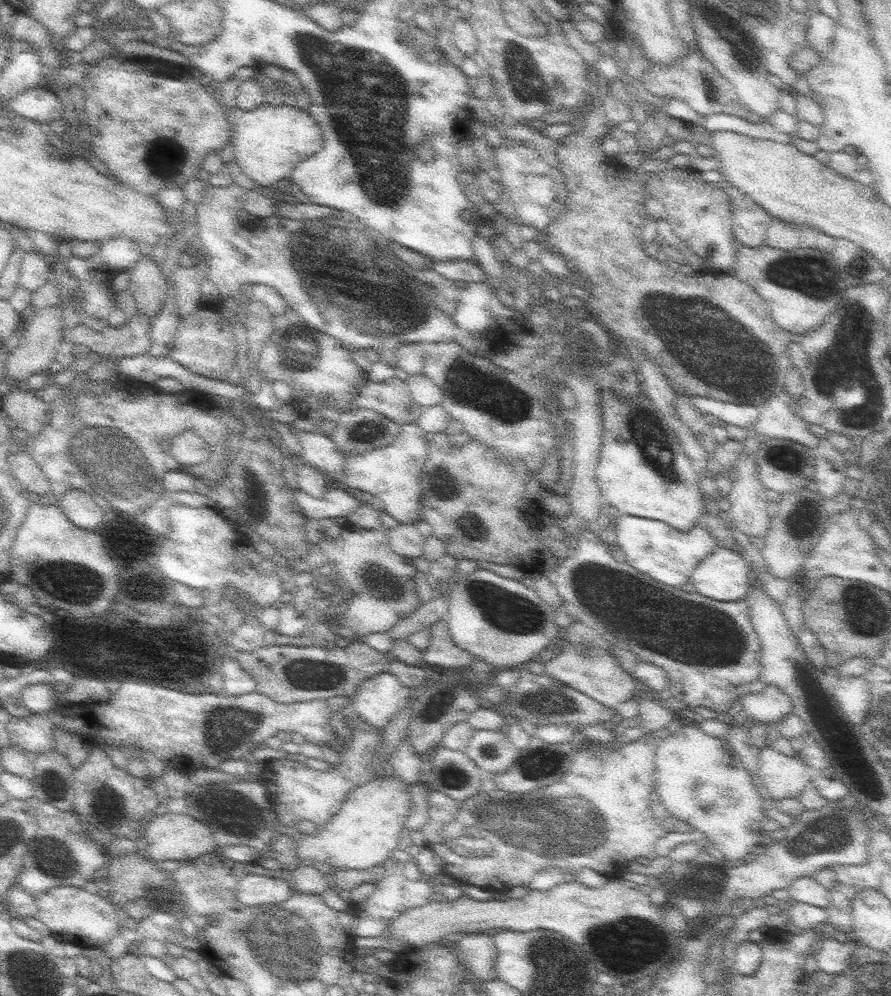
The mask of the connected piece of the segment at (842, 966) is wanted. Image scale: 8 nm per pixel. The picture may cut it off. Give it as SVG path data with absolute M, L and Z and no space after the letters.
M823 938L817 946L815 946L815 960L821 972L825 974L835 974L839 976L841 972L845 972L851 966L851 956L857 948L857 940L847 938L847 944L837 942L835 938Z

